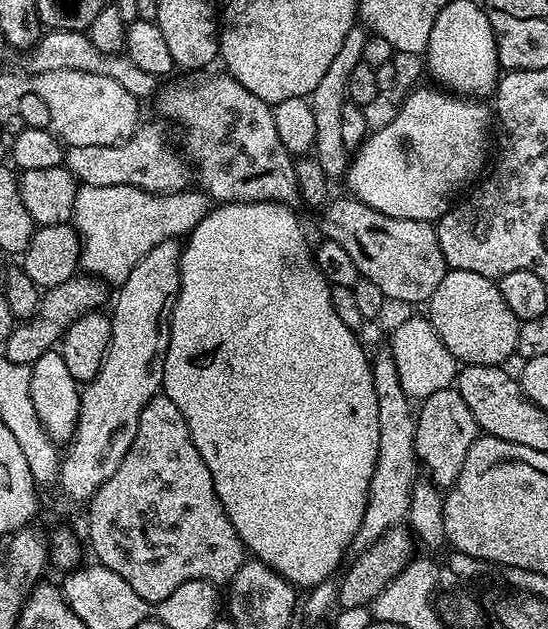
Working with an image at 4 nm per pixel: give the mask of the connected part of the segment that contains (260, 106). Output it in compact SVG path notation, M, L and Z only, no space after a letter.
M202 71L191 81L178 81L157 90L158 109L170 121L186 128L185 156L192 166L203 190L215 202L232 201L276 201L293 202L299 196L297 175L294 170L296 161L284 143L280 141L276 124L273 123L274 110L264 99L256 99L235 77L225 71Z

